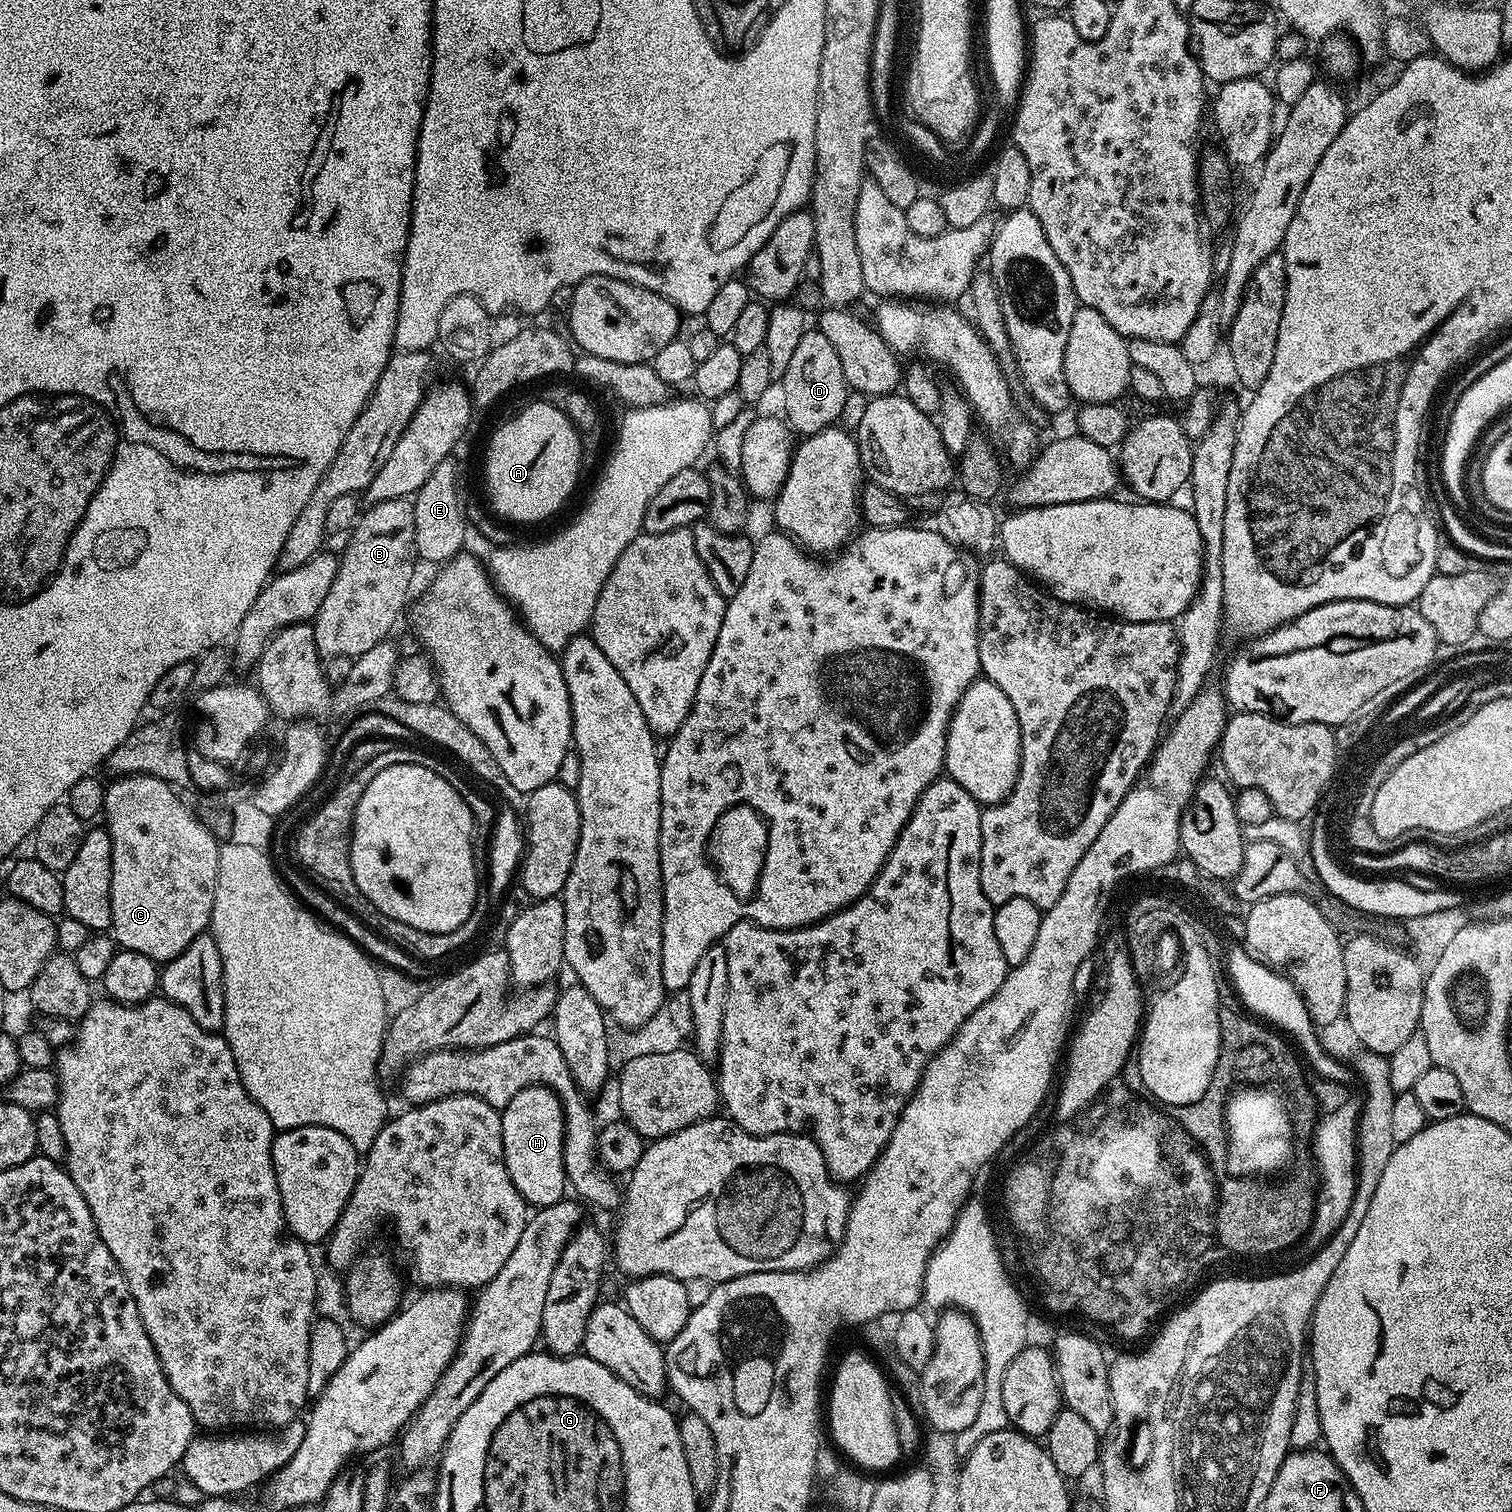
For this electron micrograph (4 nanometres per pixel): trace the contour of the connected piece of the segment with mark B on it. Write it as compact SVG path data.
M411 499L378 502L363 509L356 521L356 527L347 537L348 545L344 553L339 553L338 574L334 578L334 586L330 586L330 594L322 601L318 614L314 617L312 629L314 642L321 657L347 656L355 658L374 650L376 644L385 643L408 600L408 591L412 588L412 575L416 572L418 557L414 538L414 504Z

